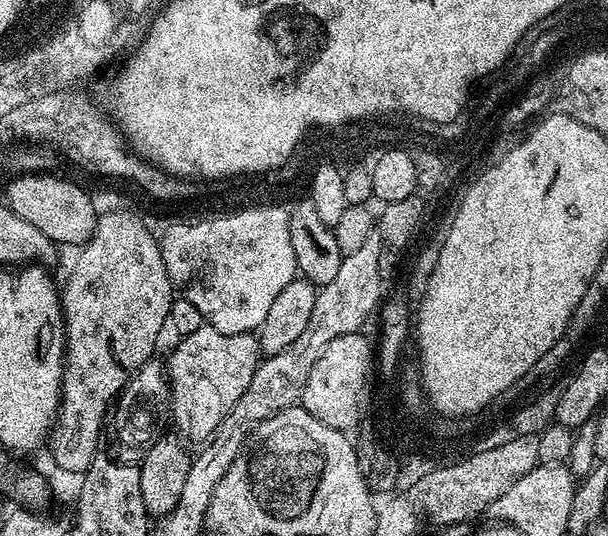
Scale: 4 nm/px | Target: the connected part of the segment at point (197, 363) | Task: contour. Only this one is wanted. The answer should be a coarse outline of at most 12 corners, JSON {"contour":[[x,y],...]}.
{"contour":[[203,326],[168,360],[169,415],[202,446],[260,363],[253,332]]}

